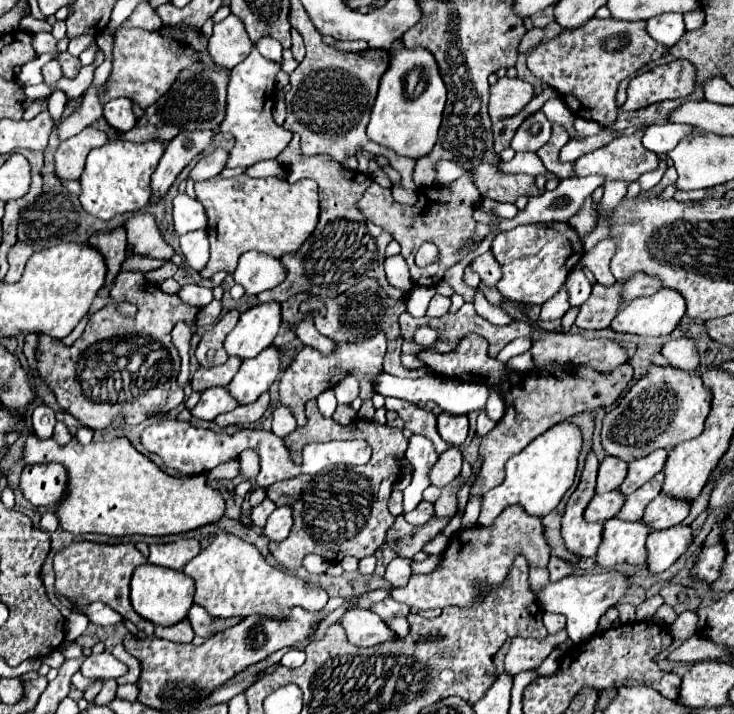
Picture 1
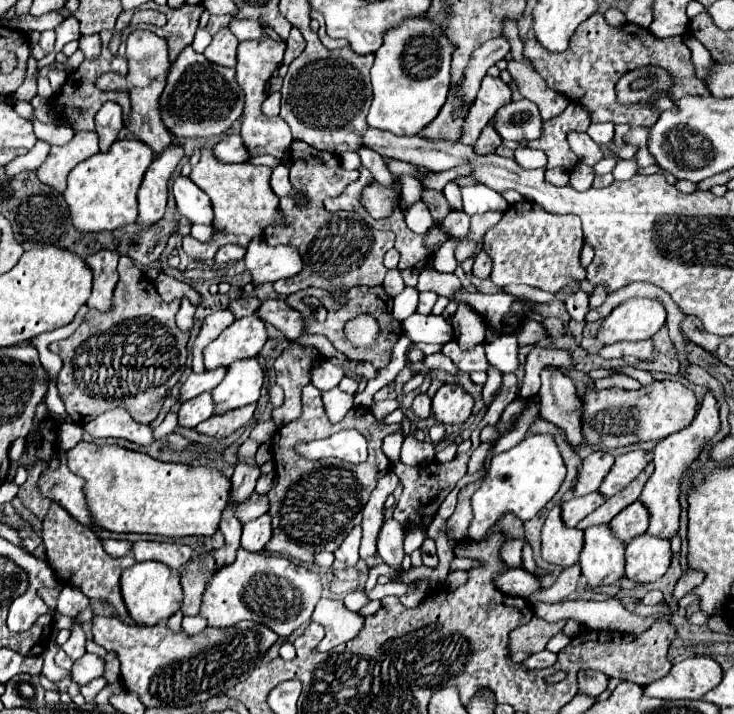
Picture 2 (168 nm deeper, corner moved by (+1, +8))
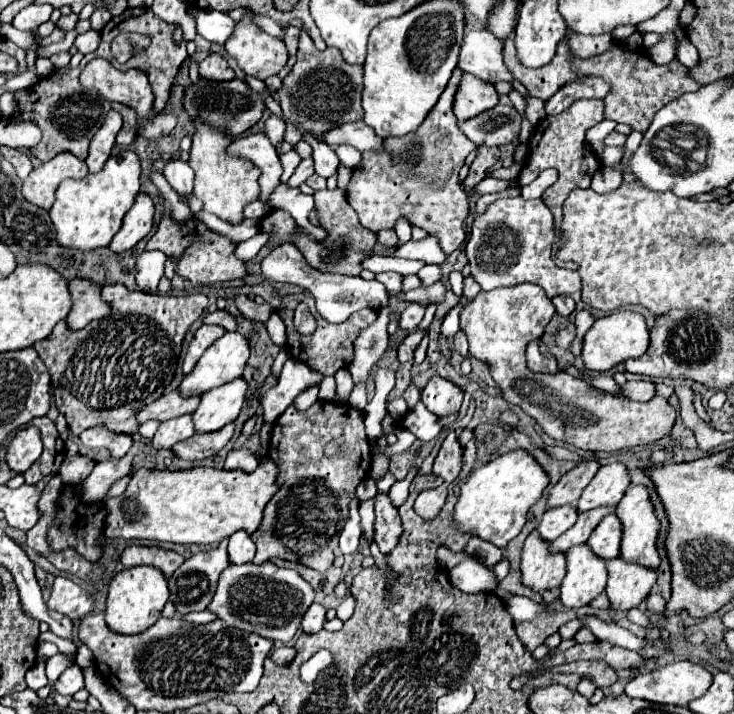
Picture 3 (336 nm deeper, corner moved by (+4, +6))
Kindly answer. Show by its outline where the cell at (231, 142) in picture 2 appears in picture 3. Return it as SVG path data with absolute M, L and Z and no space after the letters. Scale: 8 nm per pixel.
M262 132L250 134L250 136L238 136L238 138L234 138L234 142L228 144L228 154L252 160L262 170L260 186L264 190L260 194L260 200L264 200L268 204L270 190L280 182L280 174L282 174L282 164L278 160L276 148L268 140L268 136Z

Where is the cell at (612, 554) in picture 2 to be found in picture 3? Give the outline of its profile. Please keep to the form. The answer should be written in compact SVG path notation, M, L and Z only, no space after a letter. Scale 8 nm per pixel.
M586 544L574 546L566 552L568 574L560 584L560 600L566 608L580 608L590 604L606 588L608 570L602 558L596 558Z

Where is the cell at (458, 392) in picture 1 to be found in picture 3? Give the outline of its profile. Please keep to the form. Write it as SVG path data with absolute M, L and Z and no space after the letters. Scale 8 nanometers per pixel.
M290 358L284 364L284 370L280 374L280 380L276 386L272 386L264 396L260 396L260 404L264 408L264 422L274 422L292 402L296 396L300 396L304 390L312 386L320 386L324 380L324 374L312 370L304 362Z

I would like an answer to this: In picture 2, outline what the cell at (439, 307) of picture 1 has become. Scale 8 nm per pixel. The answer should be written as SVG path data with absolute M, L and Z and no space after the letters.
M421 292L421 294L419 294L417 312L419 312L419 314L429 314L431 308L433 308L433 304L435 304L435 300L437 300L435 292Z

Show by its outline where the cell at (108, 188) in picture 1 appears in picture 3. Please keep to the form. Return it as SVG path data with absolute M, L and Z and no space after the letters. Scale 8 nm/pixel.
M132 150L114 152L104 168L96 174L84 178L66 178L56 190L56 202L50 208L50 218L56 226L56 238L62 246L90 250L98 246L108 246L110 238L120 230L124 214L134 204L140 190L140 158Z

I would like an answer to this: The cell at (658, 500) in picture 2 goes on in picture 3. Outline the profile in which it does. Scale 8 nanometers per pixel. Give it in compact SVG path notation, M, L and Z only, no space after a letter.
M630 486L624 494L624 498L620 500L620 504L616 508L616 514L618 514L618 518L622 520L622 526L624 526L620 556L630 560L630 562L638 562L638 564L644 564L644 566L658 568L658 564L660 564L660 554L658 554L660 520L656 516L654 504L650 500L648 488L646 486Z

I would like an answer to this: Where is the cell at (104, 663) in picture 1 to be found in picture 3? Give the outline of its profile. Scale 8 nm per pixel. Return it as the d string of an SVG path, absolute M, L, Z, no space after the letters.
M72 664L54 684L54 688L60 692L60 694L66 694L66 696L72 696L74 692L78 692L80 688L84 688L84 672L78 664Z

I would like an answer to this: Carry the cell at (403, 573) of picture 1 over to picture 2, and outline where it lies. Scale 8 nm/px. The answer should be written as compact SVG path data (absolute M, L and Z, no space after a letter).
M389 518L385 520L385 524L381 526L379 532L379 544L377 544L377 552L383 558L385 564L389 564L391 568L399 568L401 560L403 560L403 528L399 528L399 522Z

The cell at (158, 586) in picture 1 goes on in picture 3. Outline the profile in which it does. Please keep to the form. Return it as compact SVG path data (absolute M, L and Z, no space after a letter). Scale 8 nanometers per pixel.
M136 566L118 572L108 588L108 598L106 598L106 624L112 626L114 632L120 634L138 634L150 628L162 614L164 604L170 598L168 590L168 580L160 570L152 566Z

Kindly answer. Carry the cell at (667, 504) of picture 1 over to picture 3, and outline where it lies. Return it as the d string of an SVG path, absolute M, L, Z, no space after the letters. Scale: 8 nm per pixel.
M608 514L598 526L596 530L590 534L588 538L588 546L604 560L610 560L614 556L620 554L620 534L622 534L622 526L620 526L620 518L616 518L616 514Z

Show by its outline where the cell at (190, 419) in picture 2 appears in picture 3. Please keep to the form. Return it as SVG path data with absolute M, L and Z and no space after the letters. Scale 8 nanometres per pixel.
M184 414L180 418L162 422L158 432L152 438L152 446L158 448L172 448L176 442L194 436L196 430L192 428L192 414Z

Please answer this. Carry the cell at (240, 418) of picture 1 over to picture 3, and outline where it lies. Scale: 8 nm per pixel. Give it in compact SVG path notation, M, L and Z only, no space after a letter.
M230 422L228 426L224 426L216 434L194 434L194 436L174 444L172 450L178 458L184 458L184 460L192 460L192 462L204 460L204 458L220 452L230 442L232 434L234 434L234 422Z

